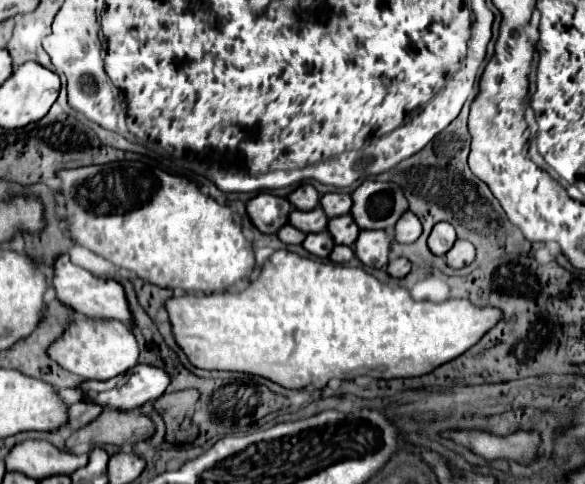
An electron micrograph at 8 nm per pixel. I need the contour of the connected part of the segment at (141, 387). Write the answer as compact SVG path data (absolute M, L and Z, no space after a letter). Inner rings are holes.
M138 364L134 368L130 368L126 374L98 382L98 380L84 380L78 384L78 388L82 388L82 392L86 392L86 400L94 402L94 404L102 404L104 408L118 408L118 410L134 410L140 408L144 402L152 402L156 398L160 398L166 388L170 384L170 378L164 370L154 368L154 366L144 366Z

